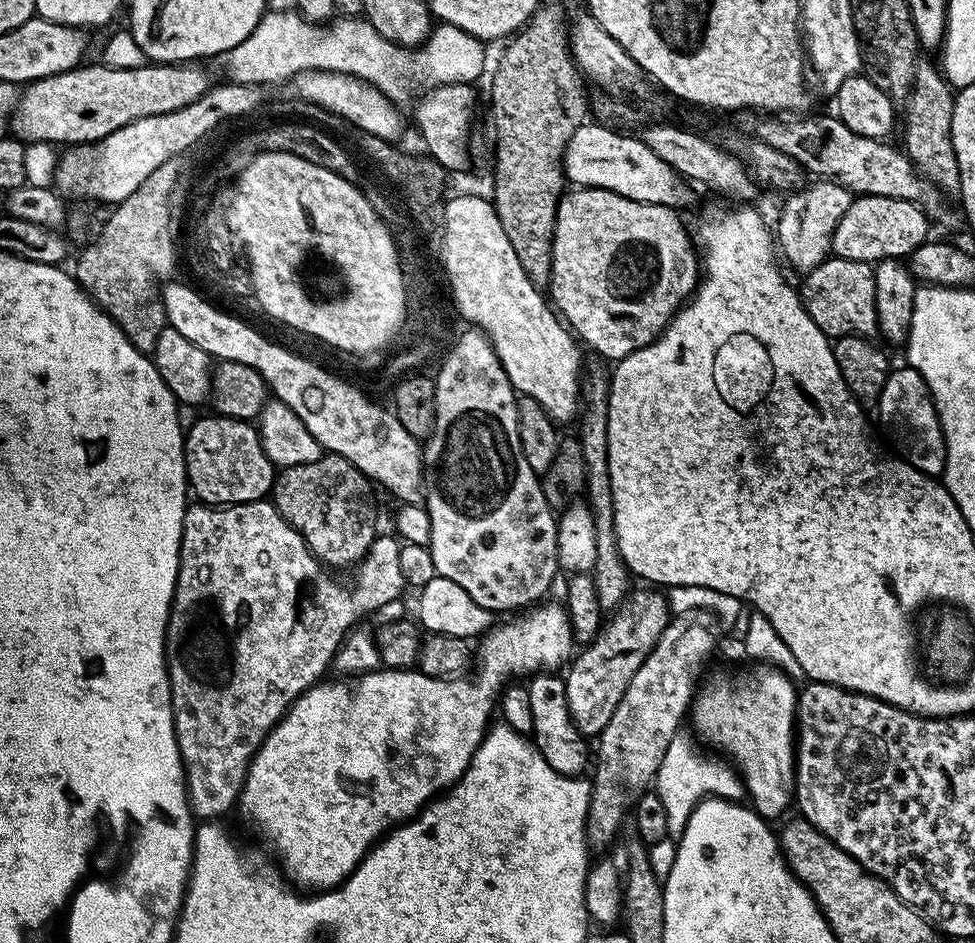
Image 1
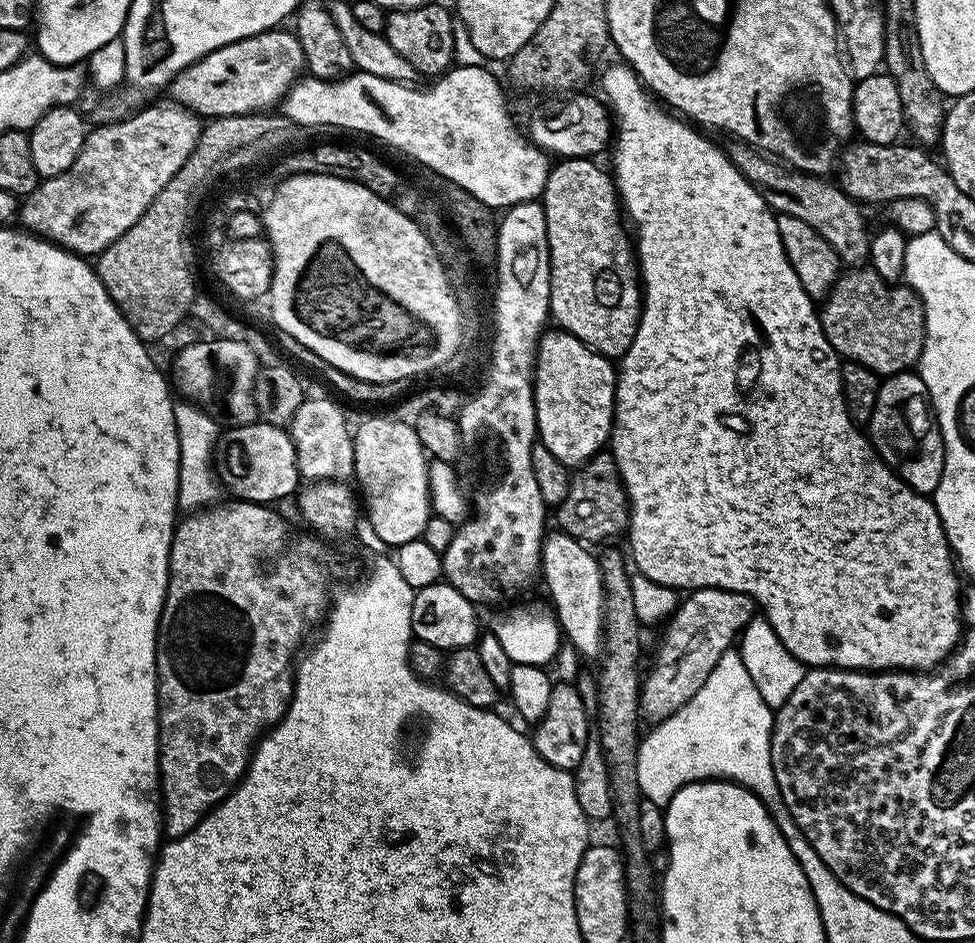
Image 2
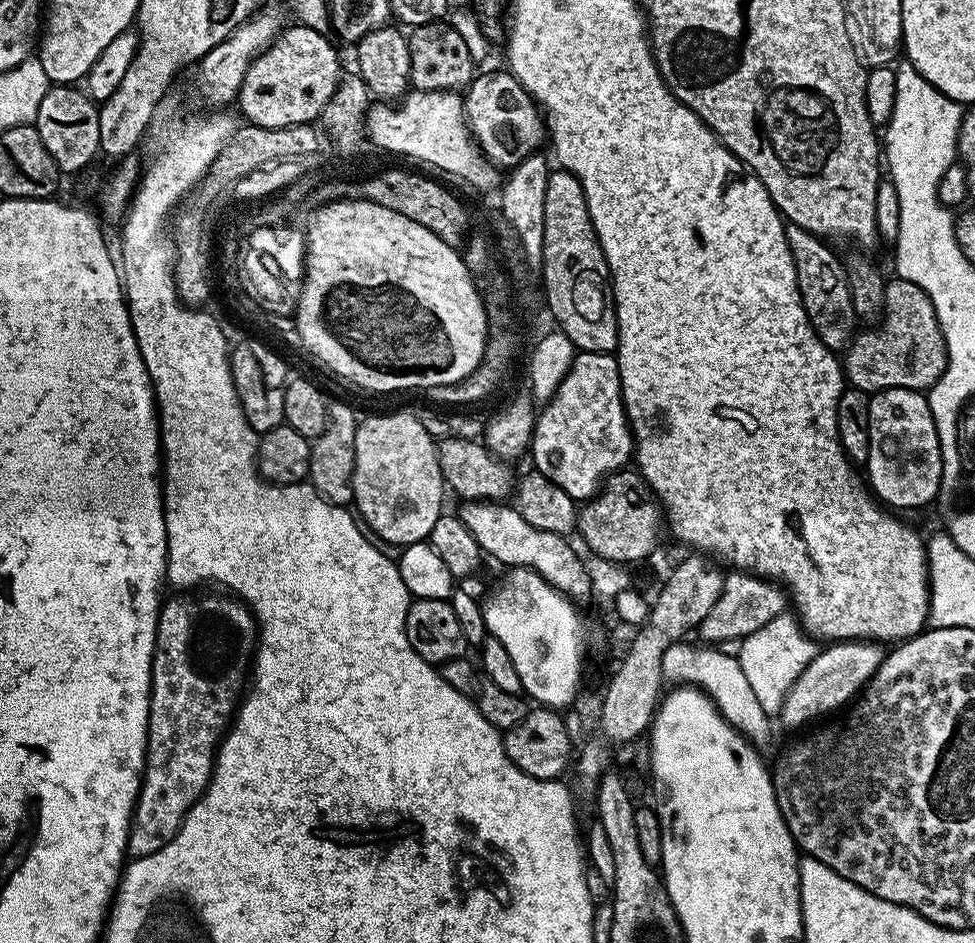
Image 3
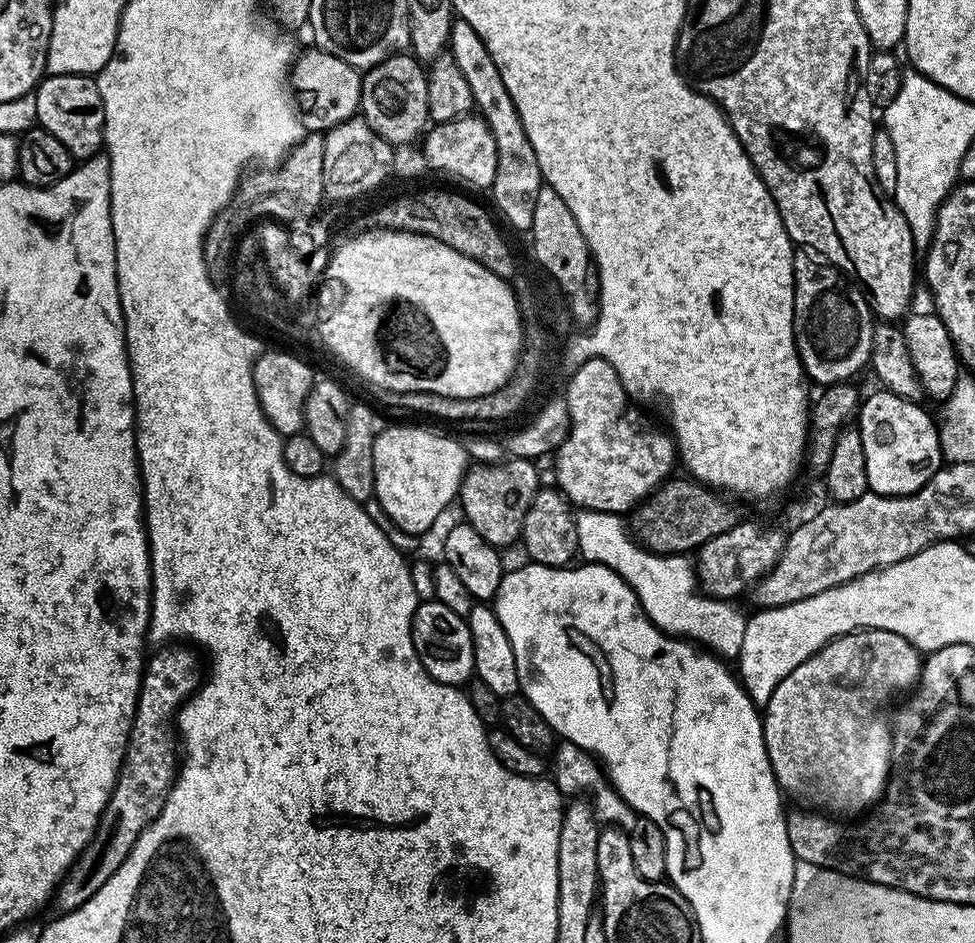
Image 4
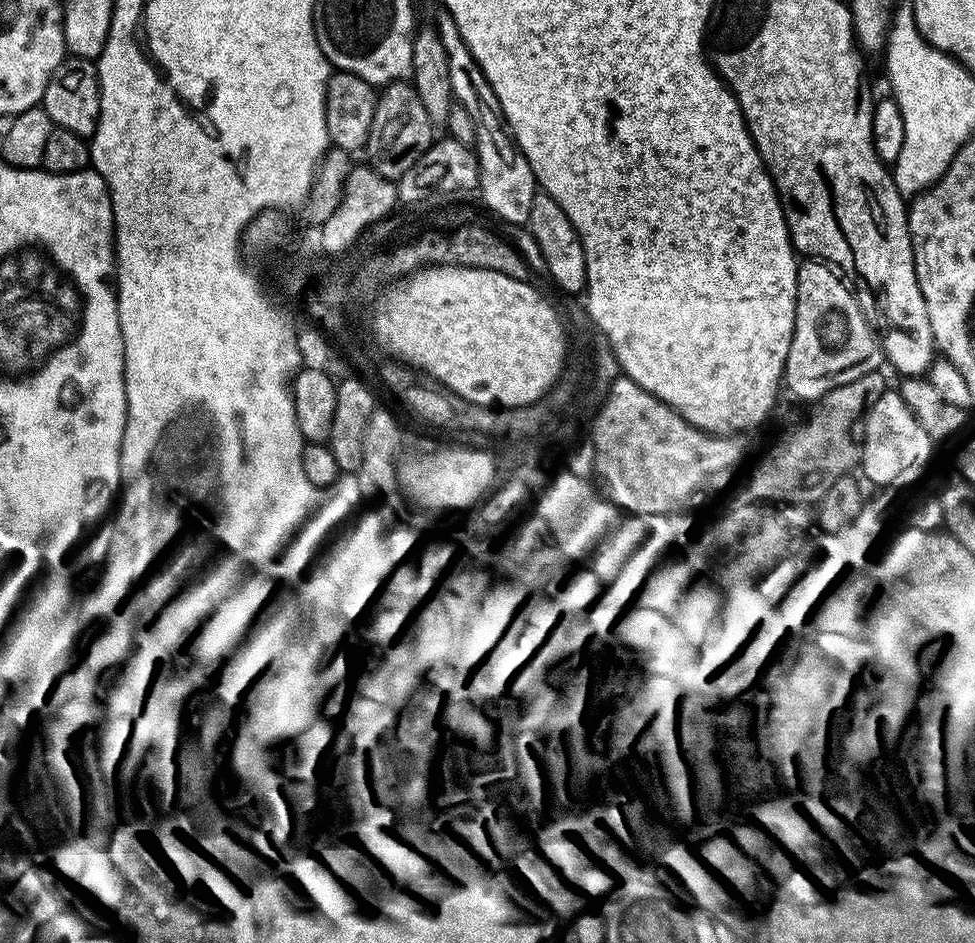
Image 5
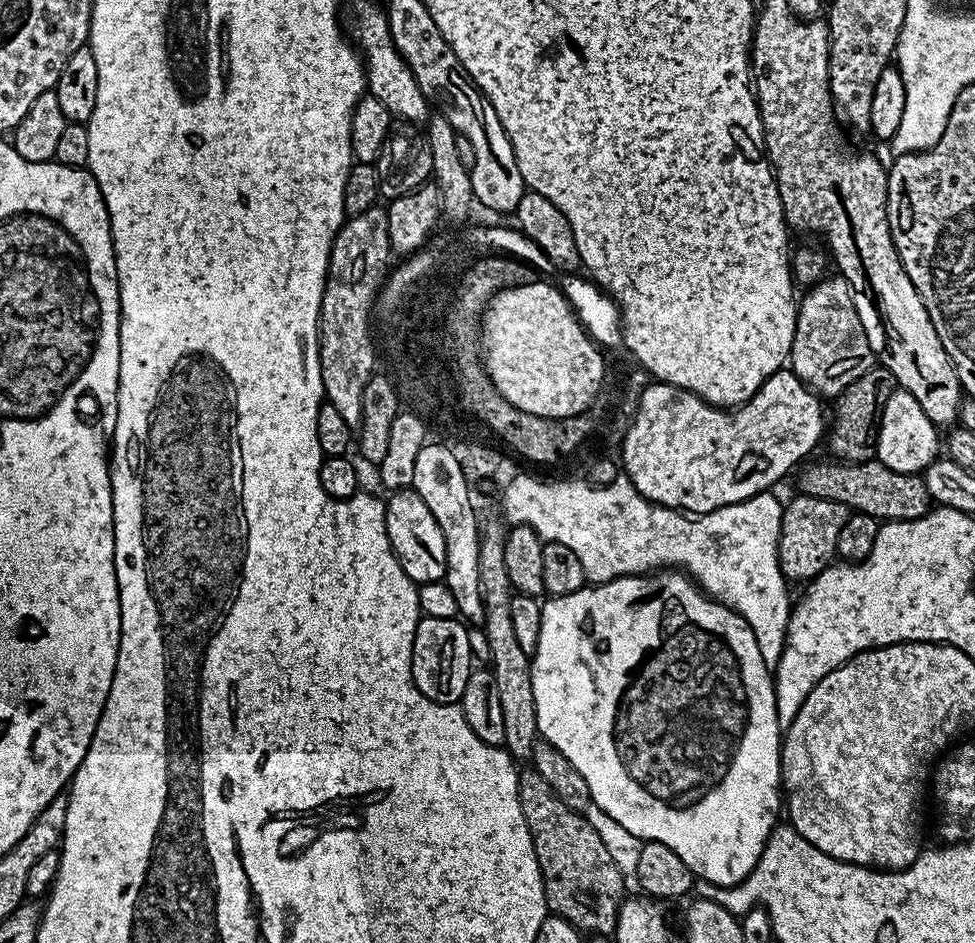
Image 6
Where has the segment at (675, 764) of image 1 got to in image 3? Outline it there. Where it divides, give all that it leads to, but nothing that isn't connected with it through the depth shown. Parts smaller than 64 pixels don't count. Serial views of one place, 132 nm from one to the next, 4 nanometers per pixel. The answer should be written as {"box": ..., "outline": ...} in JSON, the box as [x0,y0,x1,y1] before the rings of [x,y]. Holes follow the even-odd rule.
{"box":[662,640,771,748],"outline":[[[683,640],[670,646],[662,656],[662,674],[673,685],[693,684],[711,697],[716,708],[723,714],[728,722],[738,729],[751,743],[763,748],[770,738],[771,719],[759,705],[746,674],[737,657],[727,655],[723,649],[712,646],[696,648],[689,641]]]}

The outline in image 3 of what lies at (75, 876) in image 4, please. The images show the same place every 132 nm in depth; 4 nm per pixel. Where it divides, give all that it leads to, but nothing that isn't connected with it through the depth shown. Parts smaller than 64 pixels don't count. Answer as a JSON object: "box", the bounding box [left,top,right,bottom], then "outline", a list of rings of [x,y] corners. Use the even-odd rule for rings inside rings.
{"box":[128,594,258,858],"outline":[[[176,594],[173,600],[165,599],[160,609],[160,619],[156,621],[156,649],[152,655],[152,697],[150,698],[150,706],[148,707],[148,758],[144,762],[144,779],[140,786],[140,792],[136,796],[136,807],[132,814],[132,827],[128,830],[128,851],[129,857],[135,858],[138,856],[149,856],[158,850],[162,850],[162,846],[166,846],[166,842],[170,842],[178,834],[178,830],[182,826],[182,822],[186,818],[186,814],[198,802],[200,795],[208,789],[208,784],[212,780],[212,765],[216,762],[216,750],[220,747],[221,740],[224,739],[224,733],[228,731],[233,719],[234,713],[242,699],[242,693],[246,688],[246,677],[250,672],[250,661],[254,656],[254,649],[258,643],[258,629],[256,627],[256,617],[248,610],[247,604],[241,602],[239,599],[233,598],[228,594],[220,594],[224,596],[208,596],[205,600],[196,601],[192,594]]]}

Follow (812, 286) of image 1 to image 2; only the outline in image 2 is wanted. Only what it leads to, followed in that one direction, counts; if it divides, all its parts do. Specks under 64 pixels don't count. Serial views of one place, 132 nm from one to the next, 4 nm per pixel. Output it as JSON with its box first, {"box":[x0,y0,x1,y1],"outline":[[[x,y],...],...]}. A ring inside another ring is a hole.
{"box":[818,266,926,378],"outline":[[[856,266],[841,271],[836,277],[835,286],[828,291],[818,308],[820,325],[836,351],[845,361],[861,364],[875,372],[881,378],[887,378],[915,369],[920,363],[926,322],[924,321],[924,303],[907,286],[892,286],[876,273],[871,266]]]}

